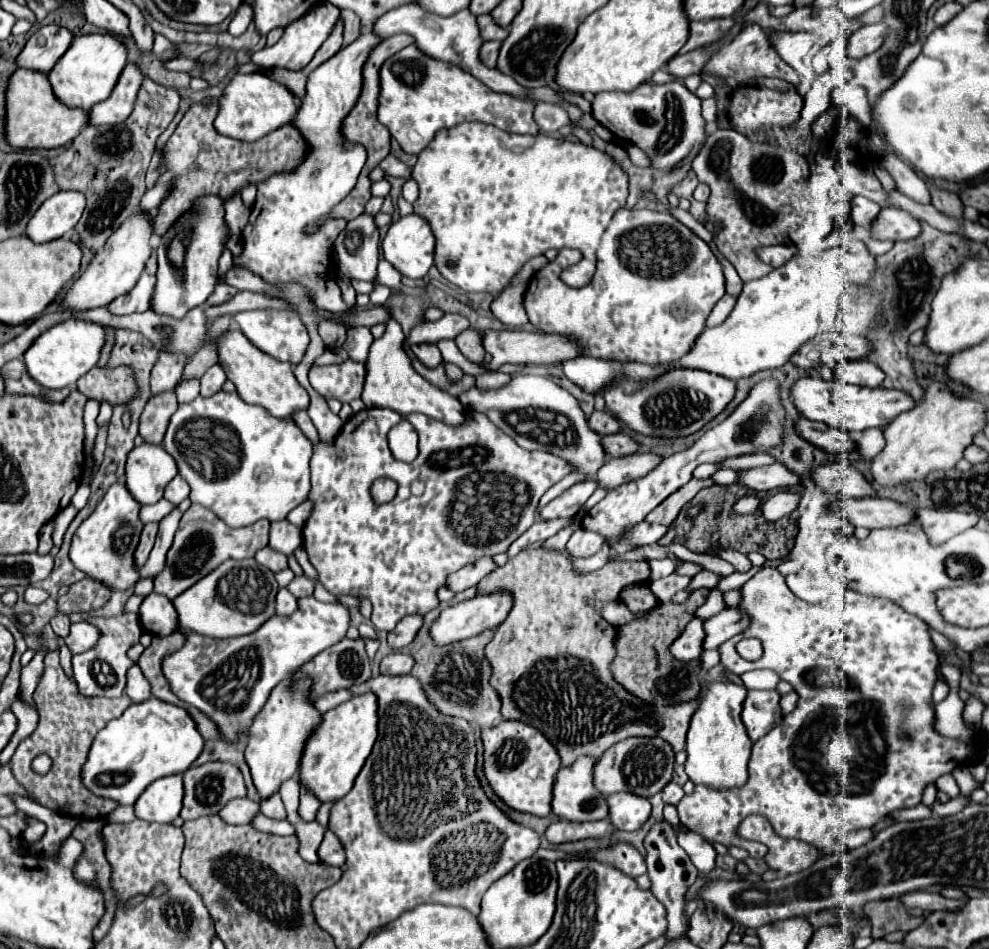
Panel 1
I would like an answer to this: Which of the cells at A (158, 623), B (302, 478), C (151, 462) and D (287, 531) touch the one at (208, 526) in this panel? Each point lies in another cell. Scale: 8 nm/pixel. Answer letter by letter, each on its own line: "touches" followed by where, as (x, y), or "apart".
A: touches (163, 595)
B: touches (225, 521)
C: apart
D: touches (269, 533)

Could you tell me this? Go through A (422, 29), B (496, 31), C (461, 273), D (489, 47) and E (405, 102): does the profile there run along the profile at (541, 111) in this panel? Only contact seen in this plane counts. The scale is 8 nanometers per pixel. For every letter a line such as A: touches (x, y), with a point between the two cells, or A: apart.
A: touches (551, 104)
B: apart
C: touches (547, 133)
D: apart
E: touches (533, 118)

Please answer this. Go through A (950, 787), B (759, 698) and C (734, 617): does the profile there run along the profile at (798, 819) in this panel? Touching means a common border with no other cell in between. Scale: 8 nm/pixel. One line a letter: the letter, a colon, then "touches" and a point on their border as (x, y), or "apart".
A: touches (941, 775)
B: touches (770, 730)
C: touches (742, 630)

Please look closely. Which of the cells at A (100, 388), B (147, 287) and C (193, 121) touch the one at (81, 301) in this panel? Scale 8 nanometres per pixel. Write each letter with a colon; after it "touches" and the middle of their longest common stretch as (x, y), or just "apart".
A: apart
B: touches (129, 291)
C: touches (153, 224)

